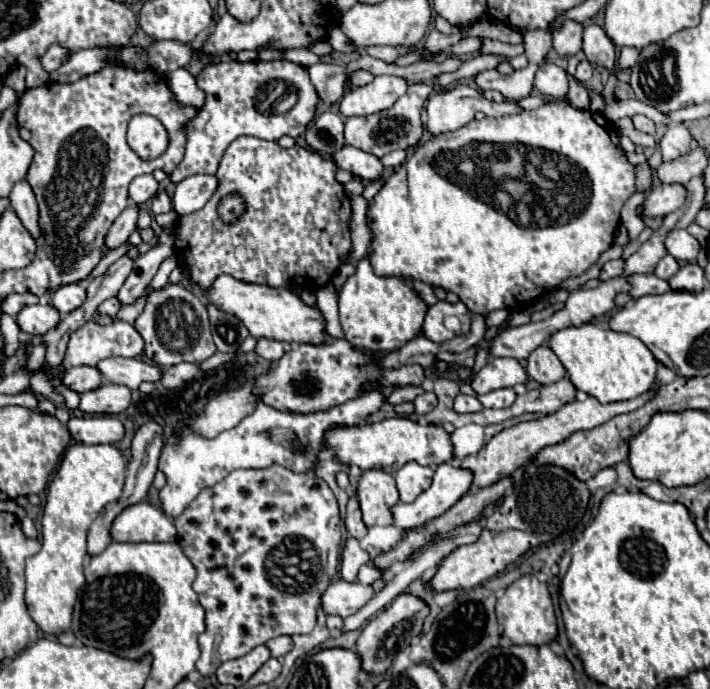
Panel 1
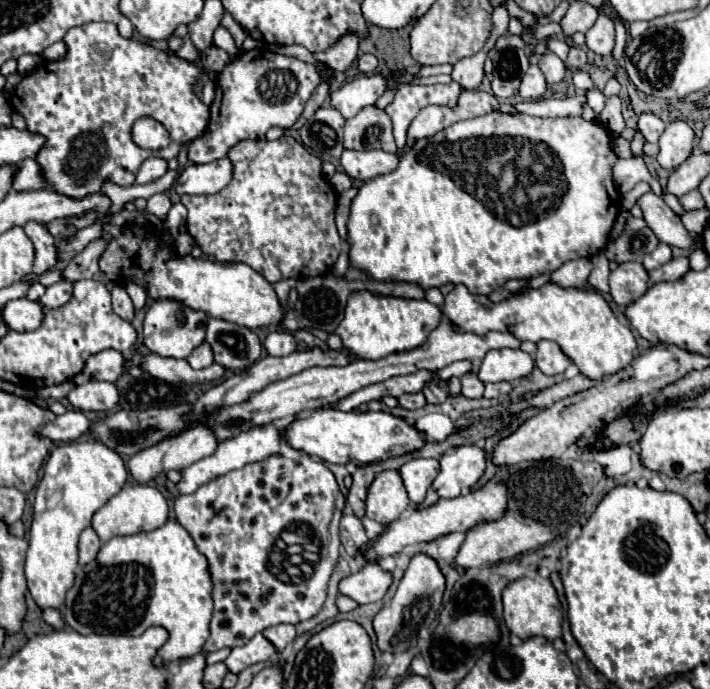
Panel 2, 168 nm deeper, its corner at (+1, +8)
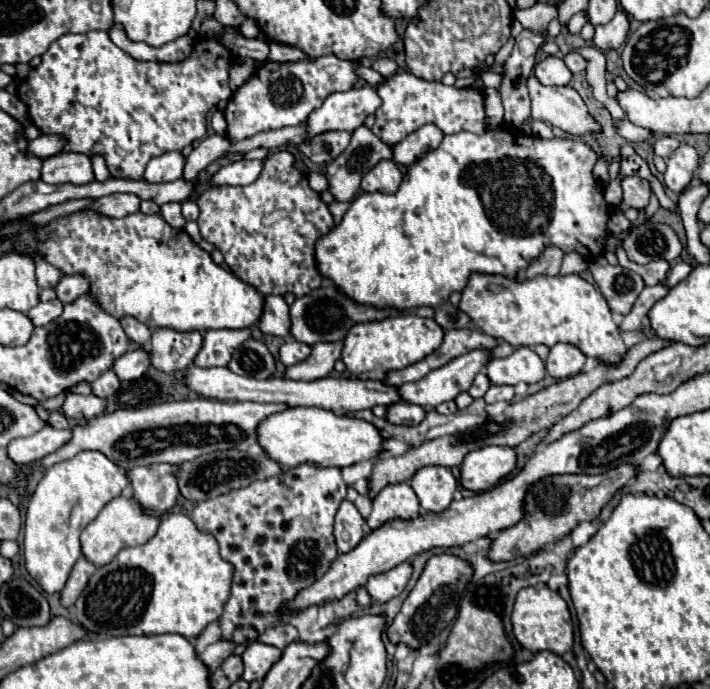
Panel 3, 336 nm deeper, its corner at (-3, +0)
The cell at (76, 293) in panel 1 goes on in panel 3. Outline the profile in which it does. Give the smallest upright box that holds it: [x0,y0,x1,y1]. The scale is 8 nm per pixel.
[26,300,64,326]

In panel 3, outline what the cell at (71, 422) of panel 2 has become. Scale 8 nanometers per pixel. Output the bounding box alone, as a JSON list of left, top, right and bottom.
[8,424,72,464]

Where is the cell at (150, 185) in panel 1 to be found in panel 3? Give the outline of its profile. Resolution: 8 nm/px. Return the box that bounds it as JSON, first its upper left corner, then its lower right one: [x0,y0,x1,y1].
[144,152,184,182]

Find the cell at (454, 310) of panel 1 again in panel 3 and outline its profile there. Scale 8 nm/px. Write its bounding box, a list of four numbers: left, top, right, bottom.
[458,274,626,366]

